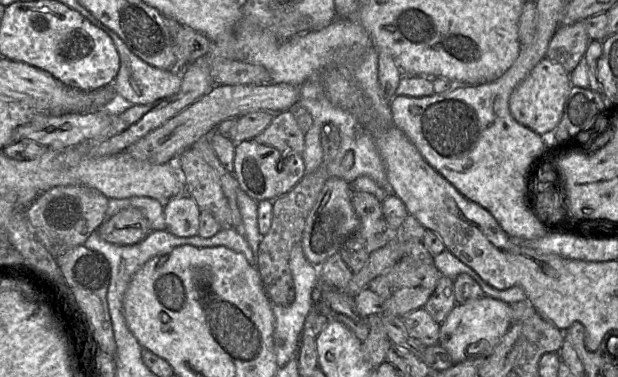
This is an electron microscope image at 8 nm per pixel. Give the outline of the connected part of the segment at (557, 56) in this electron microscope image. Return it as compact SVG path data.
M583 20L560 25L549 43L546 57L560 63L571 73L584 57L589 42Z

